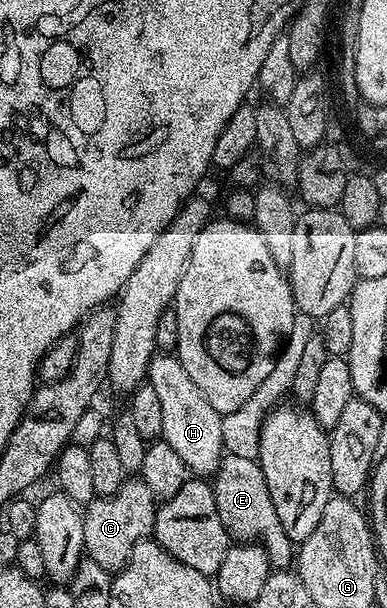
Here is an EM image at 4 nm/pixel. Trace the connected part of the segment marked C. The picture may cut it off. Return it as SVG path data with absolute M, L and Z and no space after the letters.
M128 479L119 491L108 497L96 497L82 510L85 527L86 556L102 569L118 571L129 559L133 547L155 532L155 511L157 502L145 487L142 479Z

